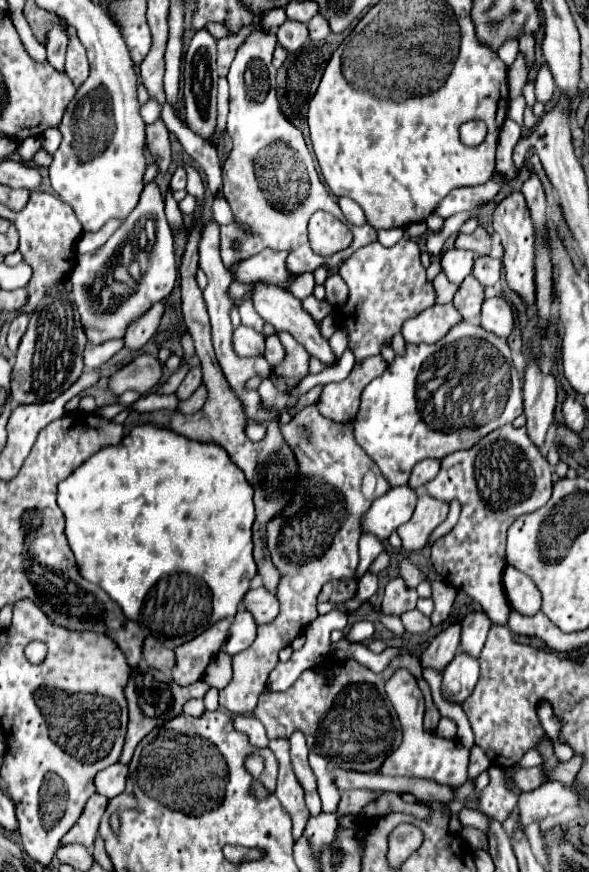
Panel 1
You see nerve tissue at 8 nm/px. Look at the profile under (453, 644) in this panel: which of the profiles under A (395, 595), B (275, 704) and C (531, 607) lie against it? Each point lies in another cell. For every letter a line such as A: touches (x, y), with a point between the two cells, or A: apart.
A: apart
B: touches (420, 661)
C: apart

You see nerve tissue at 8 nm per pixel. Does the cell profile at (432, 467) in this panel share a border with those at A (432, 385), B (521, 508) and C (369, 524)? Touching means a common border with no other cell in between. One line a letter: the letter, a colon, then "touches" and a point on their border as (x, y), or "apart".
A: touches (418, 462)
B: touches (434, 476)
C: touches (413, 488)

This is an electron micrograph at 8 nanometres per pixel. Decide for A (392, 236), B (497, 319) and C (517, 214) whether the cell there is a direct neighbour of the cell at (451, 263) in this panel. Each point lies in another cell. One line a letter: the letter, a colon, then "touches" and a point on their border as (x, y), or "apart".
A: apart
B: apart
C: apart

